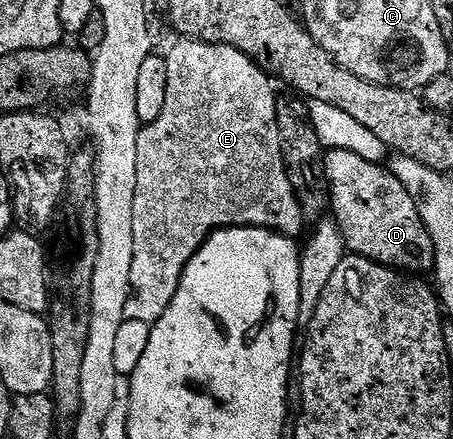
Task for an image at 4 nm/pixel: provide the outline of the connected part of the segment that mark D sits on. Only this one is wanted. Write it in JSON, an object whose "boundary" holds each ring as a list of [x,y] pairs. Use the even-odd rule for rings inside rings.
{"boundary":[[[330,149],[324,154],[324,174],[329,188],[332,220],[341,228],[350,254],[366,257],[389,269],[410,275],[425,275],[434,268],[431,235],[417,210],[415,199],[391,175],[388,168],[359,159],[351,151]]]}

